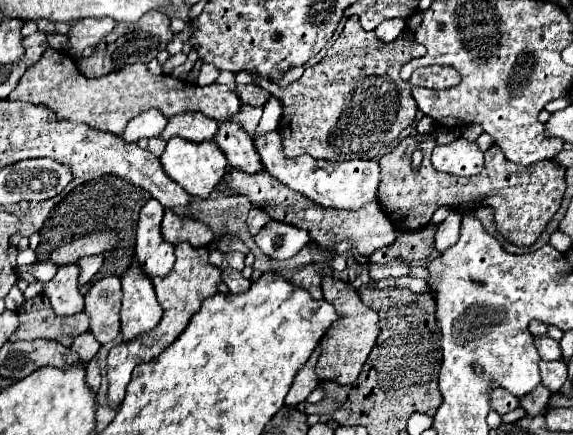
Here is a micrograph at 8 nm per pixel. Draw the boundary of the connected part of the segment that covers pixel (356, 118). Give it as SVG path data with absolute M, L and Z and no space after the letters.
M350 16L326 56L312 68L306 68L300 80L282 88L256 74L254 82L282 102L284 112L278 132L284 140L284 156L310 154L312 158L334 162L354 158L378 160L416 118L418 106L410 86L444 90L460 84L460 72L452 66L418 68L410 84L400 80L400 68L422 54L424 46L414 40L410 30L404 30L394 42L386 44L378 40L374 32L366 32L358 16Z

